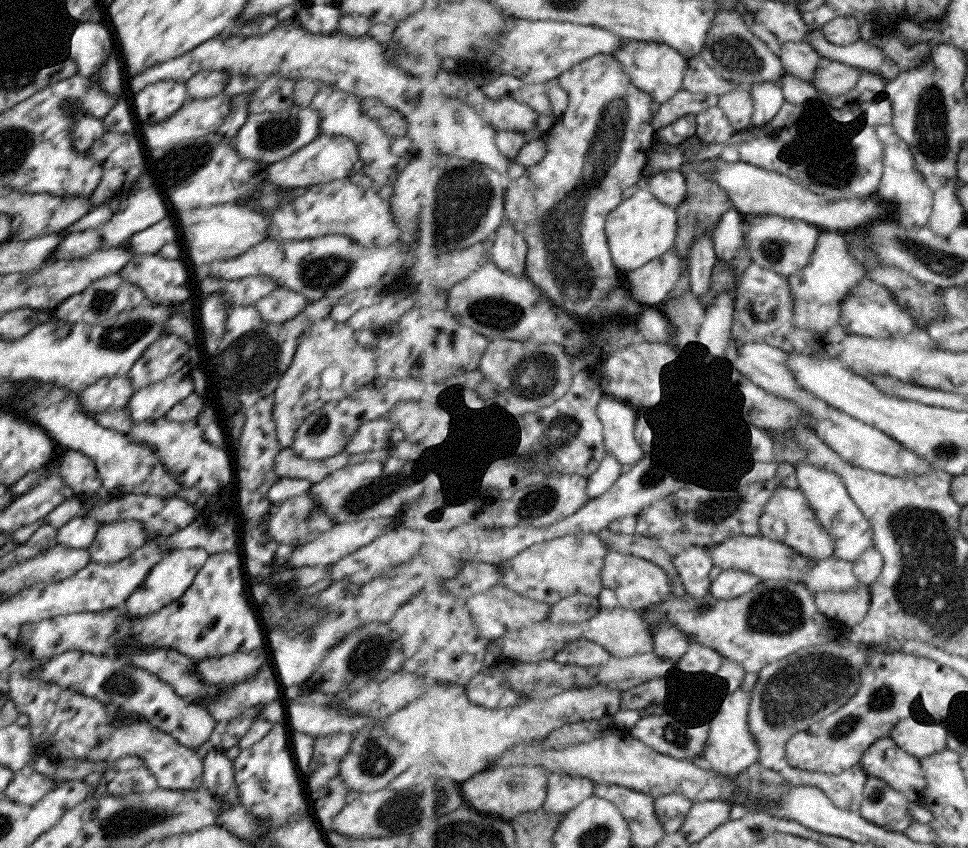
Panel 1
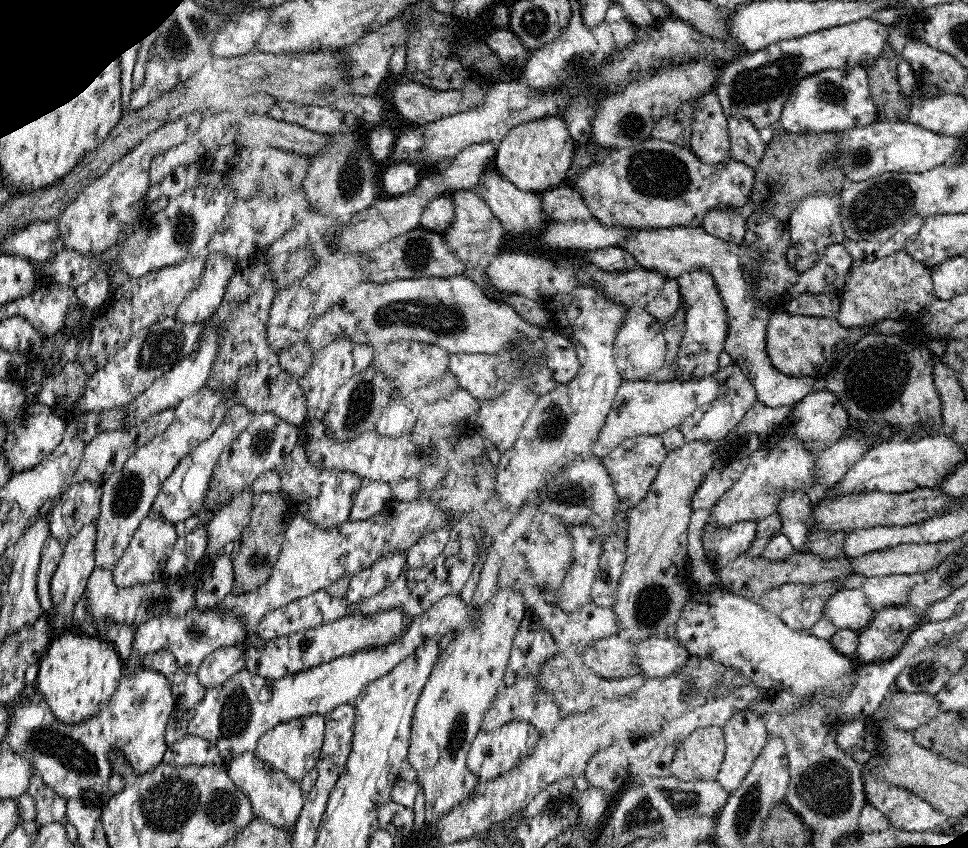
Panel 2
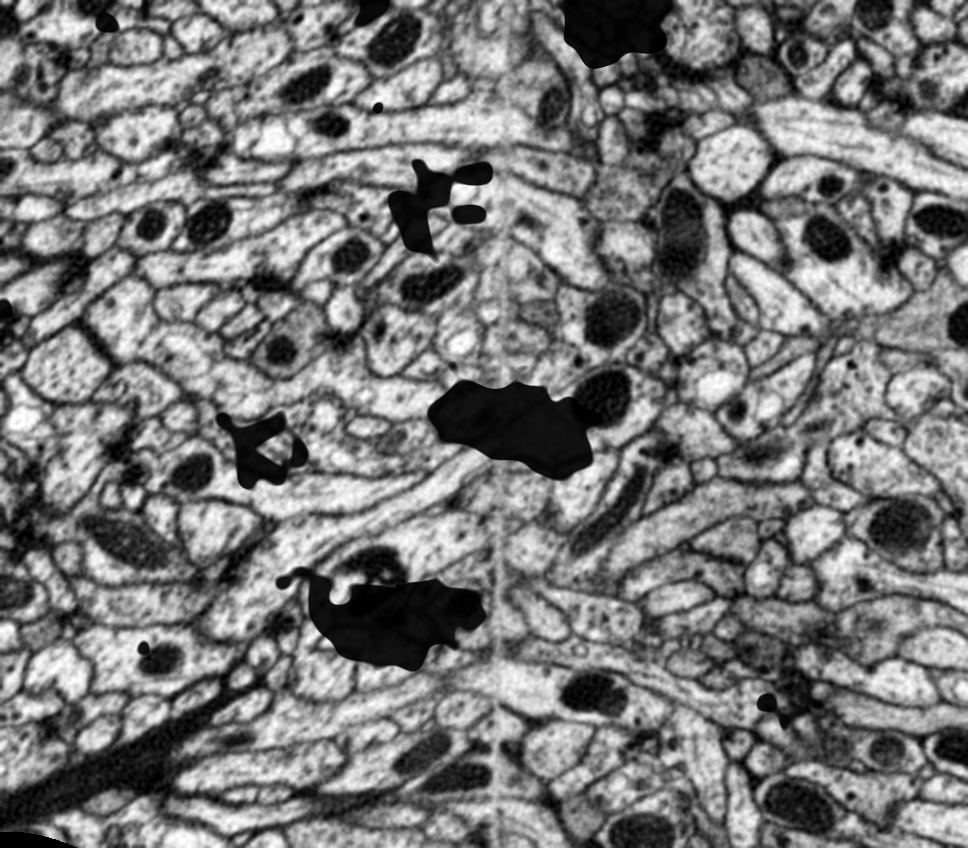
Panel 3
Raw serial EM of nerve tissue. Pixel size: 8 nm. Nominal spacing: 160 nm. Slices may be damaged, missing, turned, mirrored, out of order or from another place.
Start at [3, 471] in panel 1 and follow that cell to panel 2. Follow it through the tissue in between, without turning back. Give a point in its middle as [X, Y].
[78, 675]

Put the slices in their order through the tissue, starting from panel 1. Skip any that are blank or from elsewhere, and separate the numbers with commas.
1, 3, 2

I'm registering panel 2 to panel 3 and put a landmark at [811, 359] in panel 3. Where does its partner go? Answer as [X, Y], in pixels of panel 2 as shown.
[705, 283]

